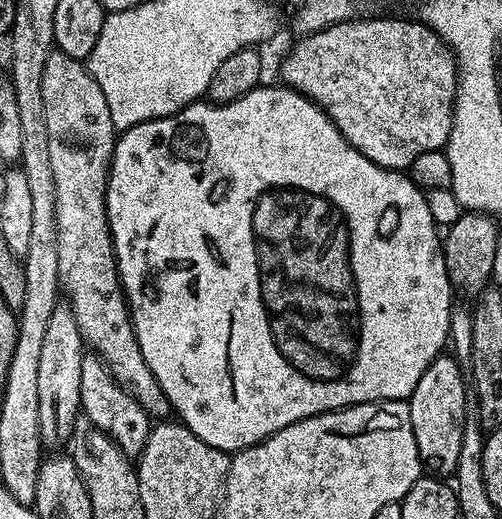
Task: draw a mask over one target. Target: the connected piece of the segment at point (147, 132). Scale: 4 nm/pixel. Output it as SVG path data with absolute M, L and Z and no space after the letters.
M261 84L256 89L246 92L246 96L233 102L219 104L207 100L191 102L177 114L171 114L165 118L155 118L123 131L117 137L116 147L112 153L112 163L108 169L106 216L110 224L110 236L116 257L116 267L120 273L120 283L124 289L124 296L128 299L128 311L132 317L134 332L138 336L138 348L142 348L142 360L146 360L146 364L150 364L150 372L154 372L154 380L158 380L162 392L166 392L166 400L172 405L175 417L188 426L190 432L194 432L194 436L198 436L198 440L219 450L225 452L245 450L274 436L274 432L278 432L298 420L306 420L315 414L328 414L332 410L342 410L345 406L357 406L360 402L407 400L414 392L414 388L418 388L418 380L422 380L422 372L426 372L428 365L449 345L448 329L454 309L454 303L452 303L454 287L446 272L442 234L435 220L430 216L425 191L416 186L407 173L387 170L374 164L374 160L366 160L366 156L362 156L362 152L358 152L358 148L350 145L346 136L342 136L342 132L338 132L336 123L330 120L330 116L317 102L311 102L305 94L300 94L298 91L290 89L289 86Z

